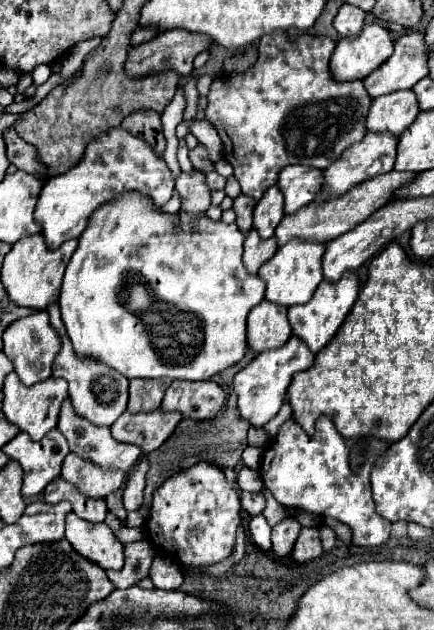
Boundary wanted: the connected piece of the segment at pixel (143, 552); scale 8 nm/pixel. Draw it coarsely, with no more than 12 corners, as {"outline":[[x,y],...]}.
{"outline":[[150,542],[126,544],[122,570],[106,572],[120,590],[148,576]]}

